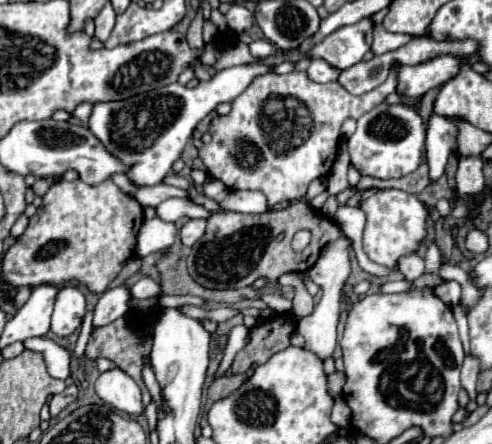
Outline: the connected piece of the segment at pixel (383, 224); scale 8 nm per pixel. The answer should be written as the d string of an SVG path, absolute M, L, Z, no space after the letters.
M380 190L372 198L358 204L366 212L364 252L372 262L384 266L398 266L402 256L416 254L428 236L428 208L416 196L404 190Z

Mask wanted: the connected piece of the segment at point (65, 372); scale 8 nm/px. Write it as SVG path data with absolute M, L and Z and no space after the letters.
M28 338L28 340L24 340L24 346L28 350L36 350L36 352L44 354L48 374L52 378L66 380L70 376L70 354L56 342L48 340L48 338Z

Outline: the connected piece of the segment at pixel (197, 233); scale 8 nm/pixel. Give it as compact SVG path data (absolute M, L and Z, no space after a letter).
M188 220L188 222L180 228L182 244L184 244L184 246L192 246L192 244L204 234L204 228L206 228L206 220Z

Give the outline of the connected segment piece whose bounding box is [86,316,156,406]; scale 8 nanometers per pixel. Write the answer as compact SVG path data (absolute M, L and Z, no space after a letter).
M156 316L148 318L148 322L142 322L142 326L138 326L138 322L132 318L130 320L130 326L128 326L128 320L126 318L118 318L114 322L110 322L108 326L102 326L102 328L96 328L88 340L88 346L86 346L86 358L88 360L98 360L98 358L108 358L112 360L116 366L120 366L128 376L134 378L134 382L140 386L142 390L142 402L148 406L148 402L152 400L144 382L142 382L142 376L140 376L140 370L142 370L142 358L146 354L150 354L150 332L152 332L152 326L154 326L154 320Z

